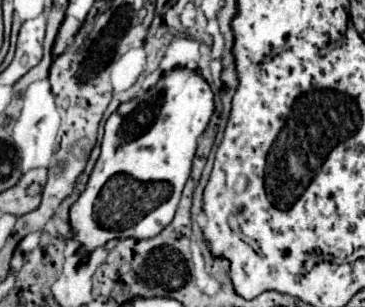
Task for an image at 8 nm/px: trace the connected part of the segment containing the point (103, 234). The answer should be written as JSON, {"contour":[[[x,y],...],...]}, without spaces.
{"contour":[[[172,69],[164,73],[156,87],[140,93],[128,103],[122,103],[106,121],[102,151],[90,173],[86,189],[70,207],[70,229],[80,243],[82,259],[86,261],[92,251],[104,247],[112,239],[150,239],[158,235],[174,217],[184,183],[190,175],[192,159],[196,153],[198,137],[204,133],[212,113],[214,101],[208,83],[198,71]]]}

